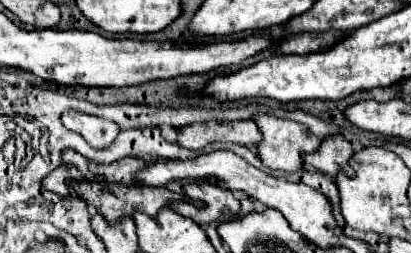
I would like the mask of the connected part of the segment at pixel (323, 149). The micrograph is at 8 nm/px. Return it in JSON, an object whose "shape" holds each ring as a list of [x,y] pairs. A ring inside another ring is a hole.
{"shape":[[[332,135],[332,137],[322,139],[318,151],[306,153],[302,159],[304,159],[304,165],[314,167],[314,169],[334,177],[340,171],[350,173],[348,161],[350,161],[352,153],[354,153],[352,145],[342,135]]]}

